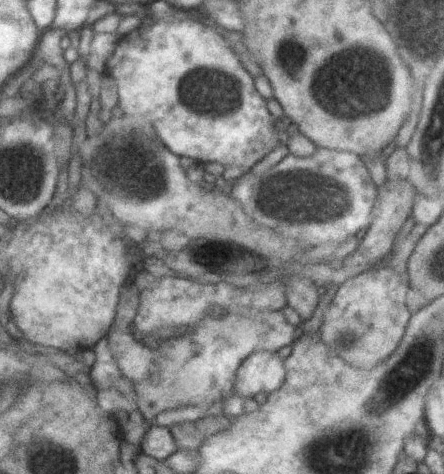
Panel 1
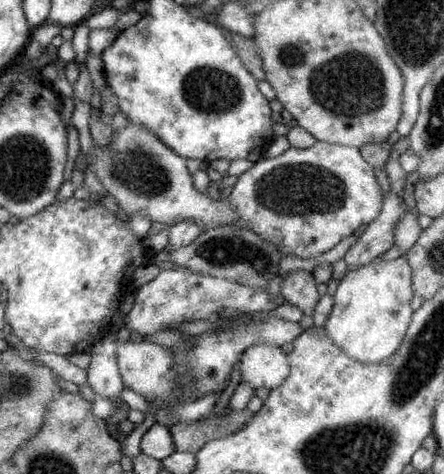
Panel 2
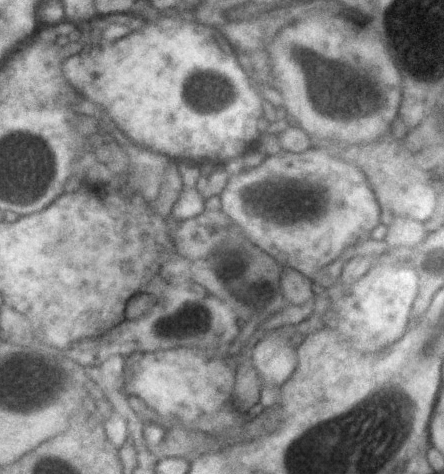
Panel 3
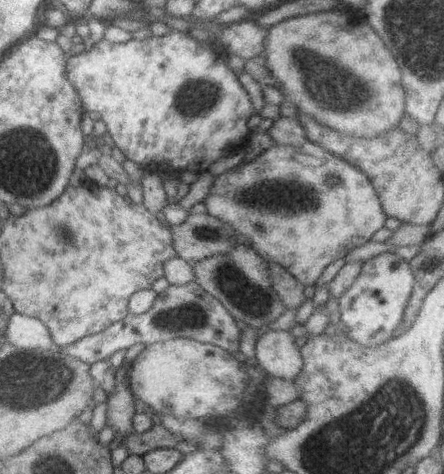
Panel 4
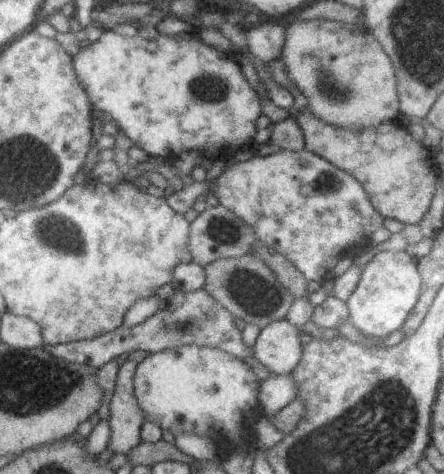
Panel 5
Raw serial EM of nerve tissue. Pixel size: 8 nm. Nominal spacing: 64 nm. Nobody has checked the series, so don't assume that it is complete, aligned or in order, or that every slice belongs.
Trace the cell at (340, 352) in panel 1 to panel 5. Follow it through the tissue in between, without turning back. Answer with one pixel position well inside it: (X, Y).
(390, 285)

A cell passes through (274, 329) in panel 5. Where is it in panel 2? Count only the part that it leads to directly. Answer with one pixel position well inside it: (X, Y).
(264, 367)

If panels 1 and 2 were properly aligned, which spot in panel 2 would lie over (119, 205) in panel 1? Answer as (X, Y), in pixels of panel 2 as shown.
(124, 206)

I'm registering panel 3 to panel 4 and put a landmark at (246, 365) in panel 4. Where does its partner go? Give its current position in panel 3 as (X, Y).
(244, 367)

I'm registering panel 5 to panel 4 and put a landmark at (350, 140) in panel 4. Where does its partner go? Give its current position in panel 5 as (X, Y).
(345, 142)

